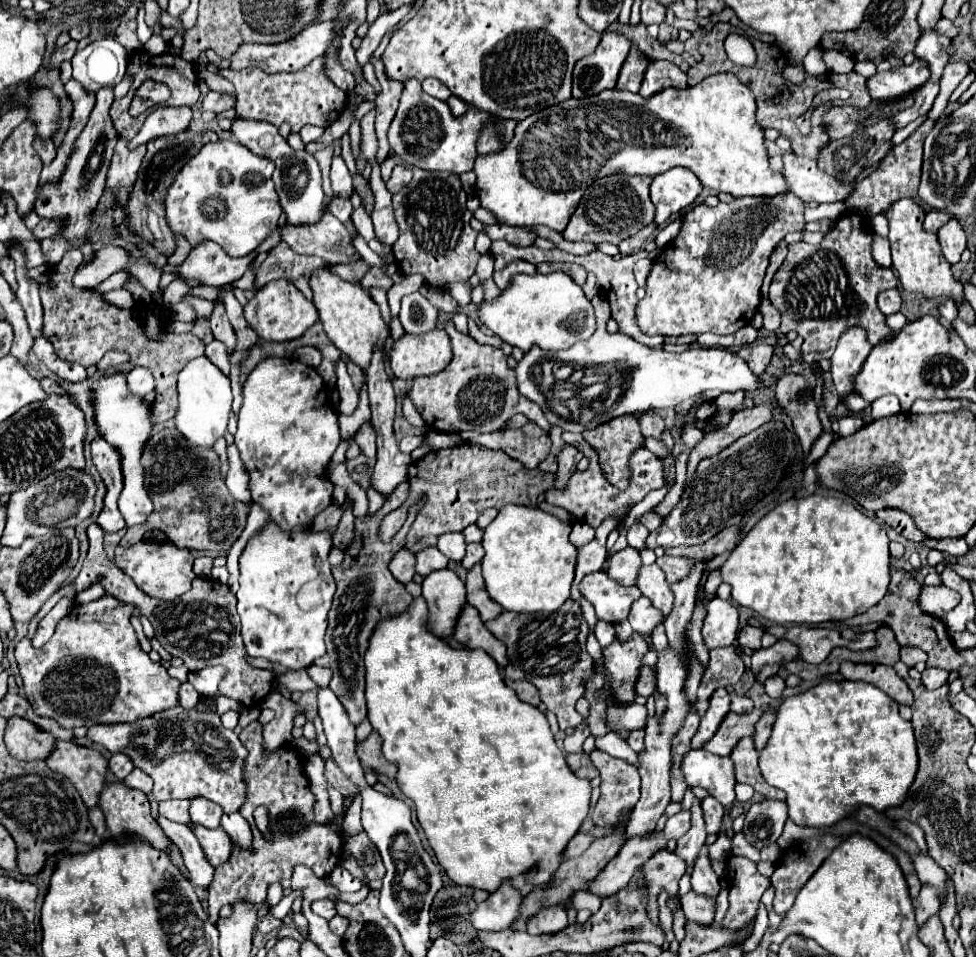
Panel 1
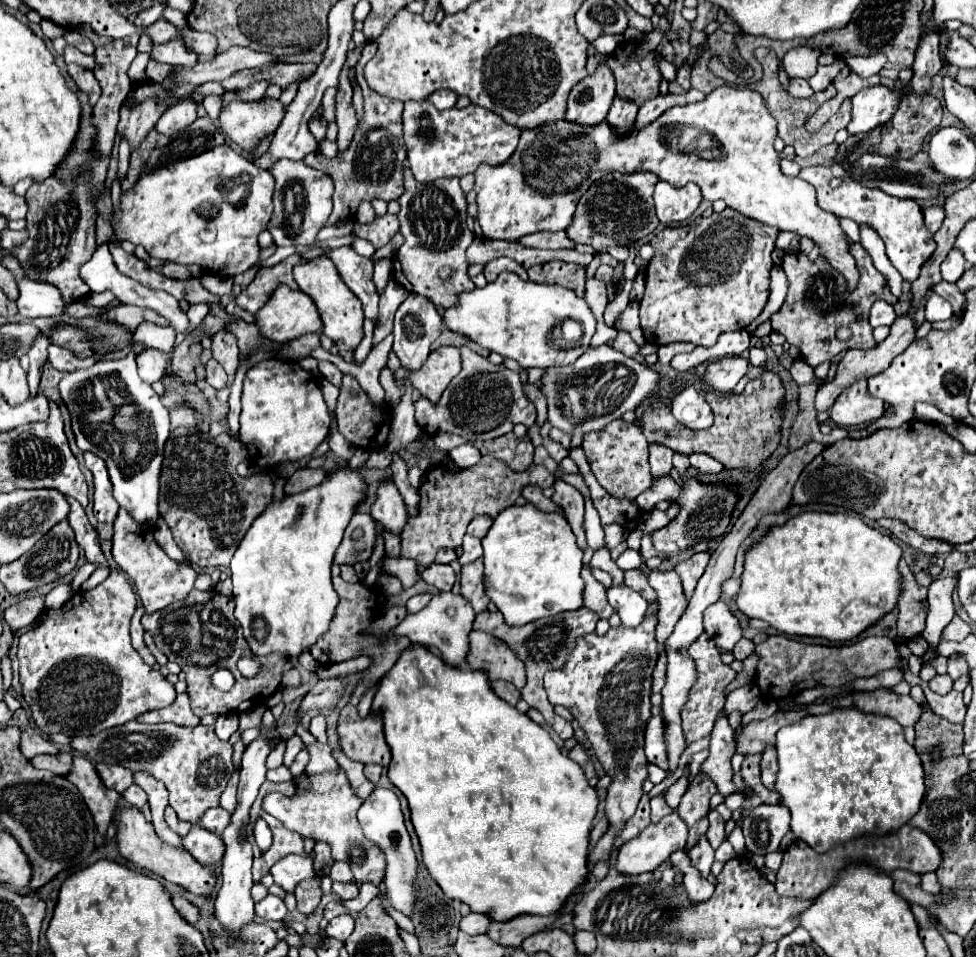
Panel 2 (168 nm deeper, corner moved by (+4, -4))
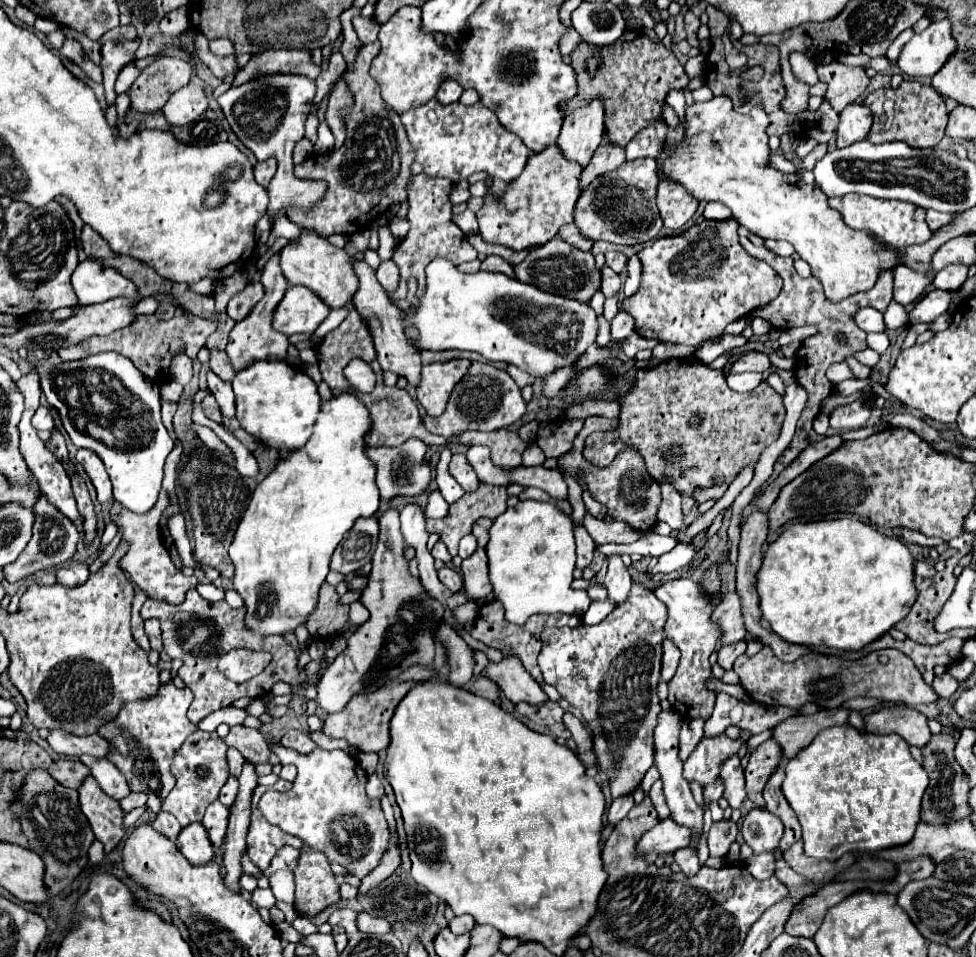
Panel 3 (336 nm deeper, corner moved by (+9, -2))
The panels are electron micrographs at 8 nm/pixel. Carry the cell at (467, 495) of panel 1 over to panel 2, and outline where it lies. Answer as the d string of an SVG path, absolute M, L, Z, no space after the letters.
M483 455L477 465L467 469L447 469L443 465L435 465L427 469L423 475L421 487L419 487L419 513L411 517L401 533L401 547L403 557L415 559L419 565L431 565L435 561L435 555L443 547L459 547L462 545L465 529L469 521L477 515L489 515L497 517L503 509L515 505L515 501L521 497L523 489L527 485L537 487L551 487L555 481L553 473L549 473L541 465L533 465L531 469L517 473L511 471L503 461L495 457Z

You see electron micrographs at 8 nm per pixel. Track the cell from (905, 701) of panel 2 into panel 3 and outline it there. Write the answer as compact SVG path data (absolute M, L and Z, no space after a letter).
M902 703L888 705L864 719L866 719L866 729L870 733L878 733L878 735L896 733L908 745L924 747L932 737L926 717L922 713L918 713L916 709L906 707Z

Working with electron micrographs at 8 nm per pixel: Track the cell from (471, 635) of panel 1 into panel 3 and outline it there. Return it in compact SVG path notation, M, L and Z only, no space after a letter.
M504 657L502 663L490 663L486 667L486 675L504 691L504 695L514 705L524 701L534 707L540 707L548 699L542 687L530 677L530 673L516 657Z

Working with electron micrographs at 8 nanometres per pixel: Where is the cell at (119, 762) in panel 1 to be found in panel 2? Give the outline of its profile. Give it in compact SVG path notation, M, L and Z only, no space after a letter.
M97 763L95 769L99 771L101 781L103 781L109 789L115 789L117 793L123 793L123 791L133 783L133 773L131 773L129 769L123 769L121 765Z

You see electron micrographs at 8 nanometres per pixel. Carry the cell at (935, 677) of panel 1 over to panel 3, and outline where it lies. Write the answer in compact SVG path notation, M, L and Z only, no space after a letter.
M944 673L944 675L940 675L940 677L934 679L932 687L934 687L934 691L936 691L940 697L952 697L952 695L956 693L956 689L960 687L960 683L958 683L952 675Z

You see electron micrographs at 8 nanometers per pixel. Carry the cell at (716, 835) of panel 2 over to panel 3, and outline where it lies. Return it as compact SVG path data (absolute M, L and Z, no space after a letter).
M718 821L712 825L708 833L708 847L710 847L710 857L720 857L724 859L730 851L730 845L736 841L738 827L732 821Z

